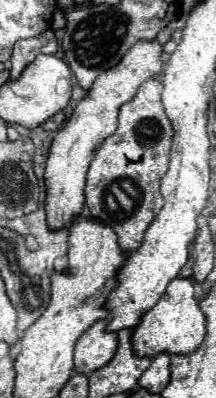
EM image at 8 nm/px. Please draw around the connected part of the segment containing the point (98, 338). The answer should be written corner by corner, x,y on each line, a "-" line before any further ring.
107,319
91,325
75,345
75,371
93,373
107,365
117,351
117,333
107,331

